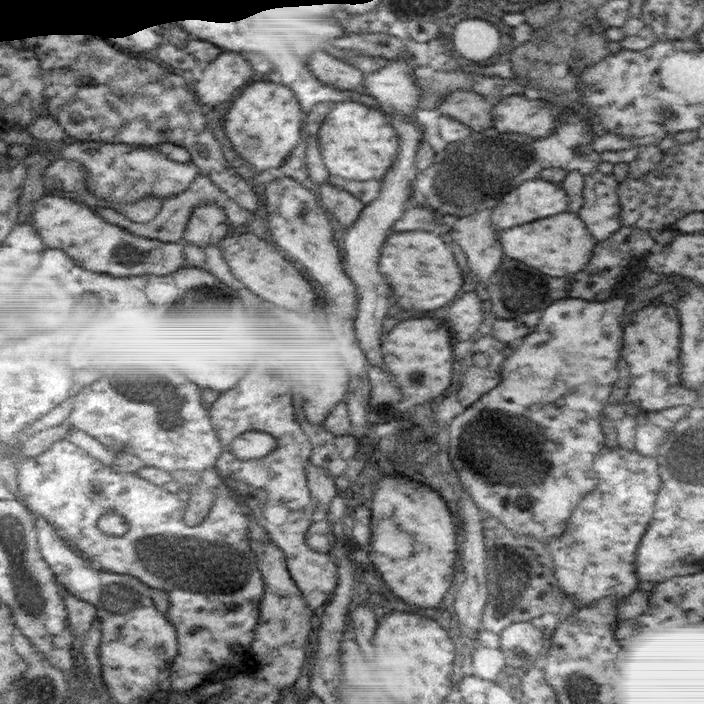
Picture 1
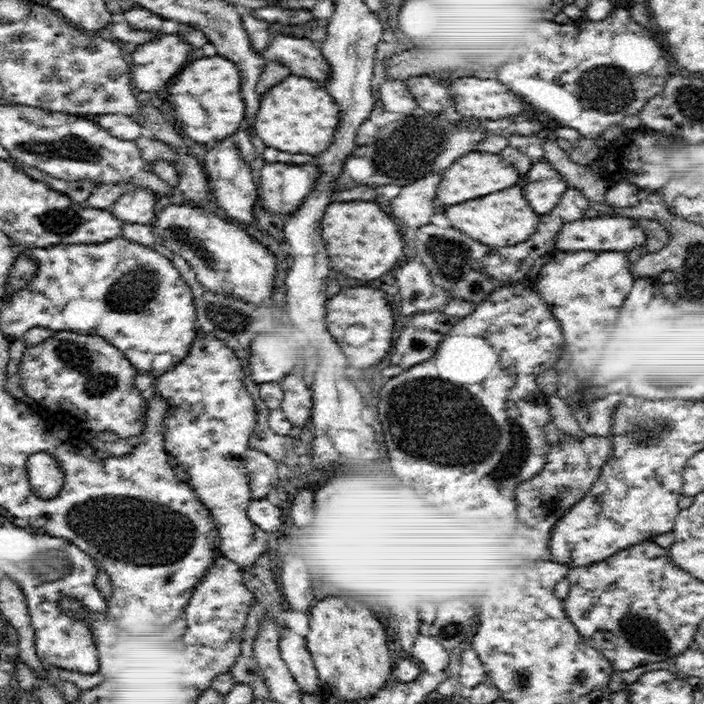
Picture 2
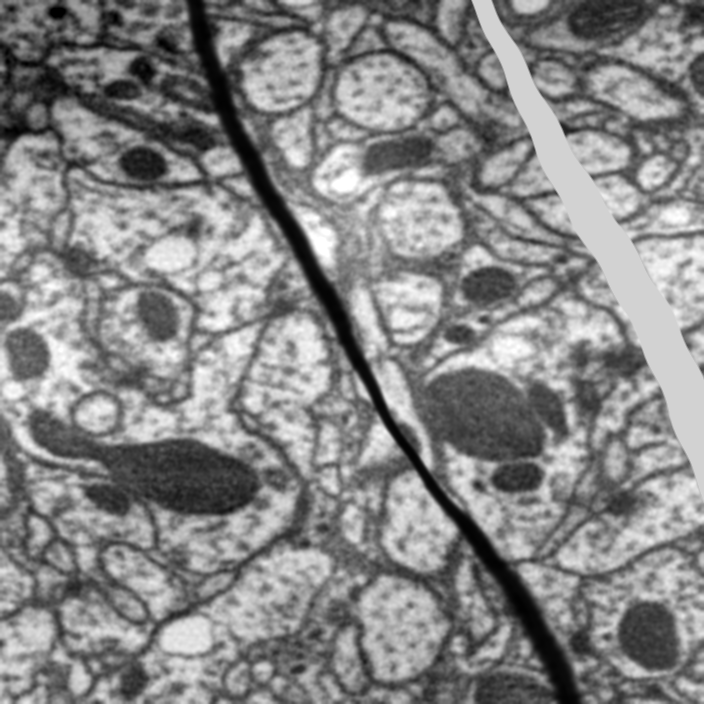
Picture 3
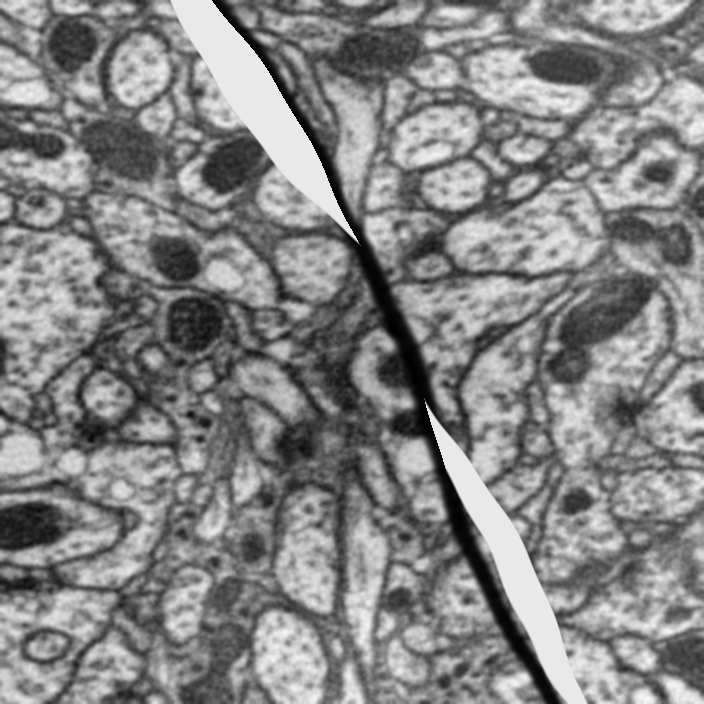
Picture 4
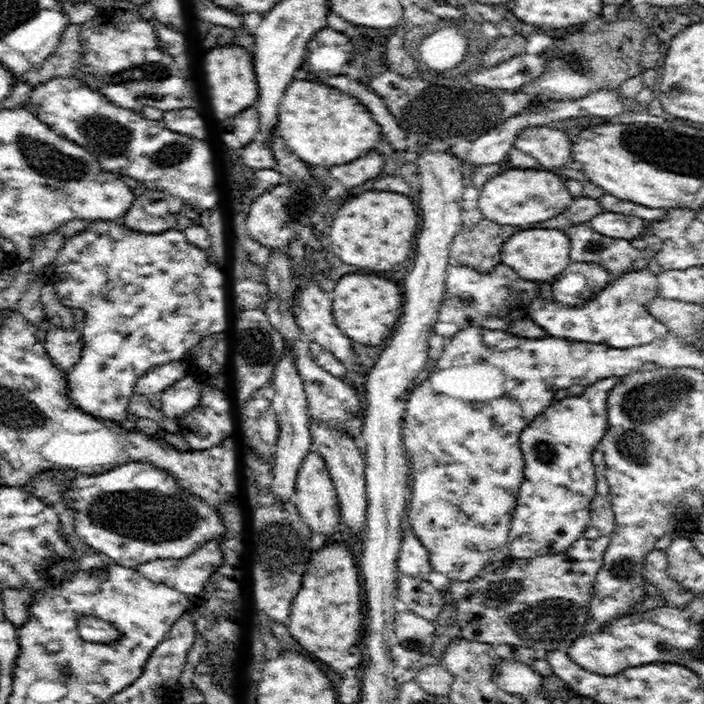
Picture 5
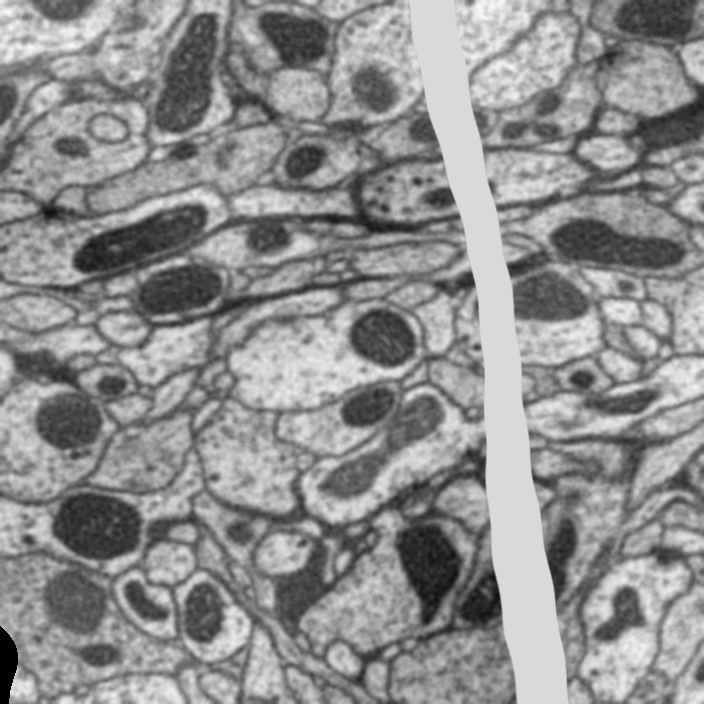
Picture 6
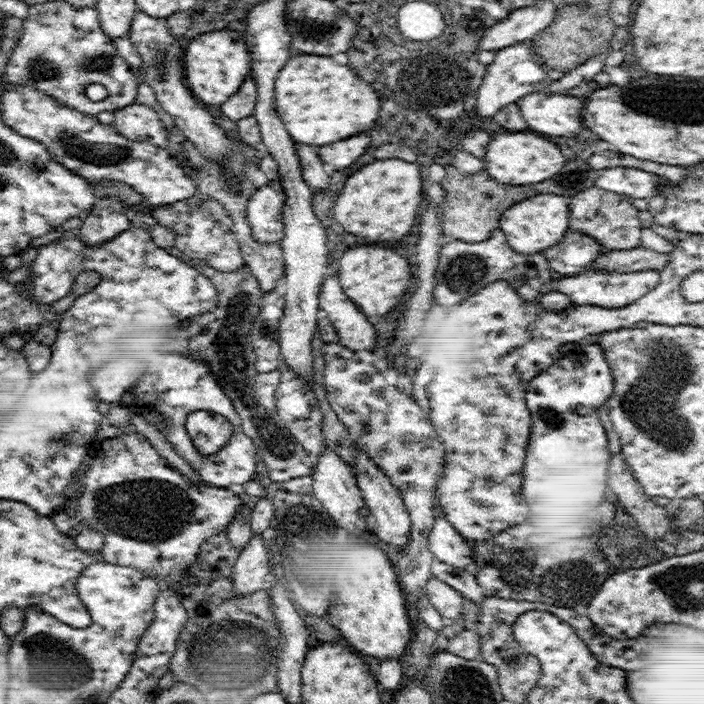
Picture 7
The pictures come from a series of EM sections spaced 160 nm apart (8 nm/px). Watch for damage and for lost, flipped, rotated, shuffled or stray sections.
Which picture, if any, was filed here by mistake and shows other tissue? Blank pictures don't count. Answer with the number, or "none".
6

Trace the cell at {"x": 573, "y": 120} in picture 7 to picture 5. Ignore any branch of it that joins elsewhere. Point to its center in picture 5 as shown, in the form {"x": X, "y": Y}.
{"x": 553, "y": 147}

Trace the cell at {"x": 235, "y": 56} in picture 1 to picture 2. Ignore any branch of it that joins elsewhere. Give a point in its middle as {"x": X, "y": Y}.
{"x": 152, "y": 65}

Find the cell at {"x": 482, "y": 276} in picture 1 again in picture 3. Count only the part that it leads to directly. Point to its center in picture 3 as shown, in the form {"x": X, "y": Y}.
{"x": 500, "y": 168}

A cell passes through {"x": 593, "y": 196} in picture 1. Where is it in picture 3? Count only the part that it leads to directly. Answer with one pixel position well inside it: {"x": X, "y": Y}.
{"x": 658, "y": 171}

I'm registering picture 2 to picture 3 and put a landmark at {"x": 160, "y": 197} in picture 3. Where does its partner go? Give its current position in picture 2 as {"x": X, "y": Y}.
{"x": 67, "y": 256}

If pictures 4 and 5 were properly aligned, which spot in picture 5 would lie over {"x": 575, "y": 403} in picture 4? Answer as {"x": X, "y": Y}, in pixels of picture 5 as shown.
{"x": 635, "y": 478}

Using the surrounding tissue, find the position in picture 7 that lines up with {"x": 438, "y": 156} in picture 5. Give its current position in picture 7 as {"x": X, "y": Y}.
{"x": 431, "y": 125}

